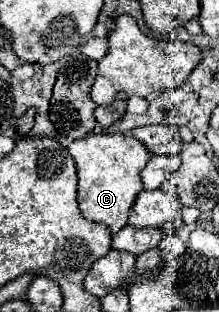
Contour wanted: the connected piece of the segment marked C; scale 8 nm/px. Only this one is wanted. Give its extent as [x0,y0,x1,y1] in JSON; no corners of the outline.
[67,132,149,234]

